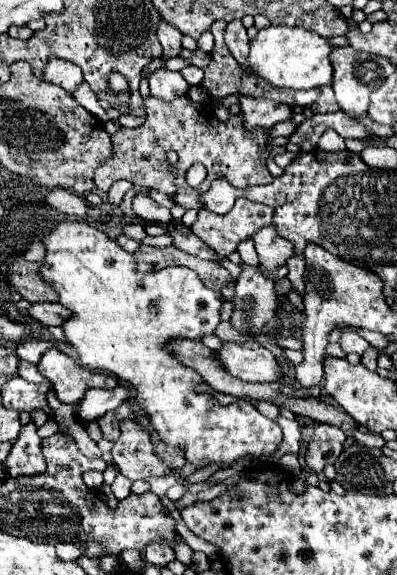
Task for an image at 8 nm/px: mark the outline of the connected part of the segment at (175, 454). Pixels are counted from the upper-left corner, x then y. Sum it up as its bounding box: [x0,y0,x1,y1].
[155,441,187,469]

